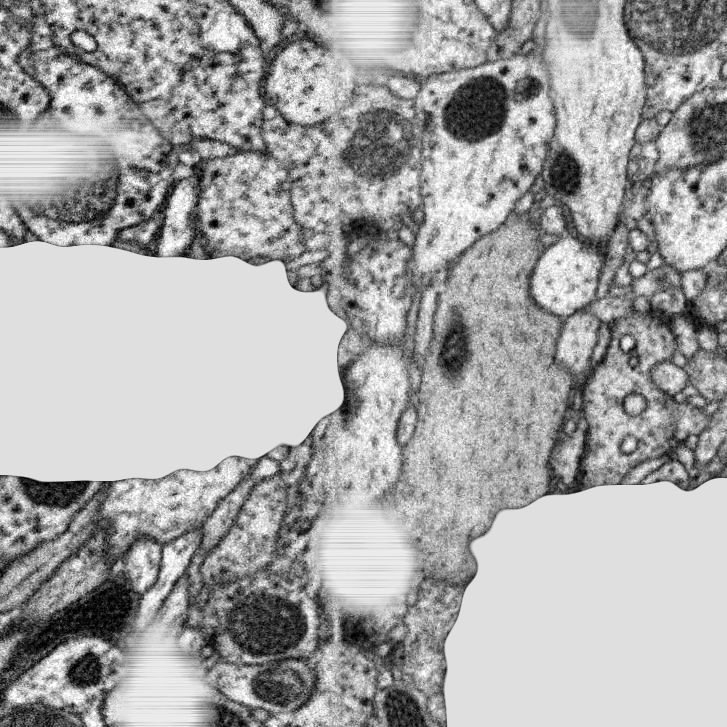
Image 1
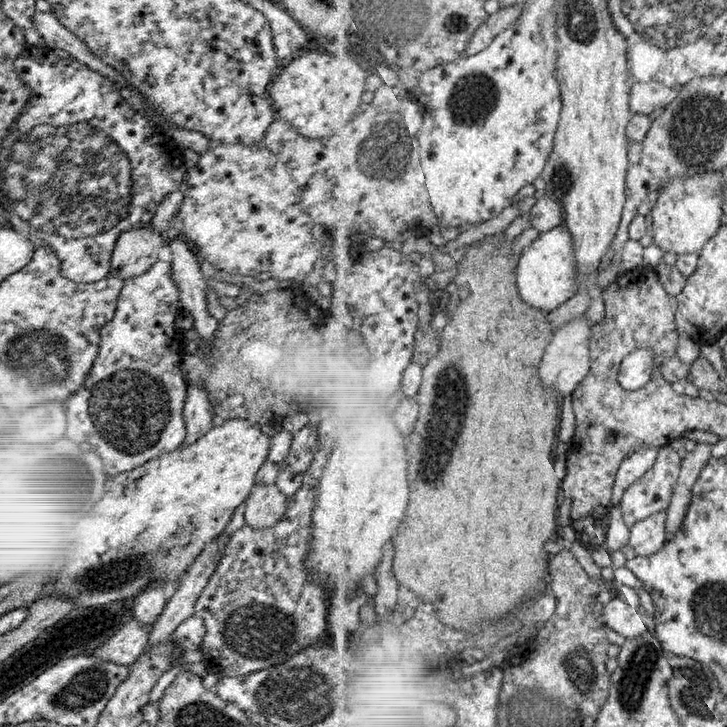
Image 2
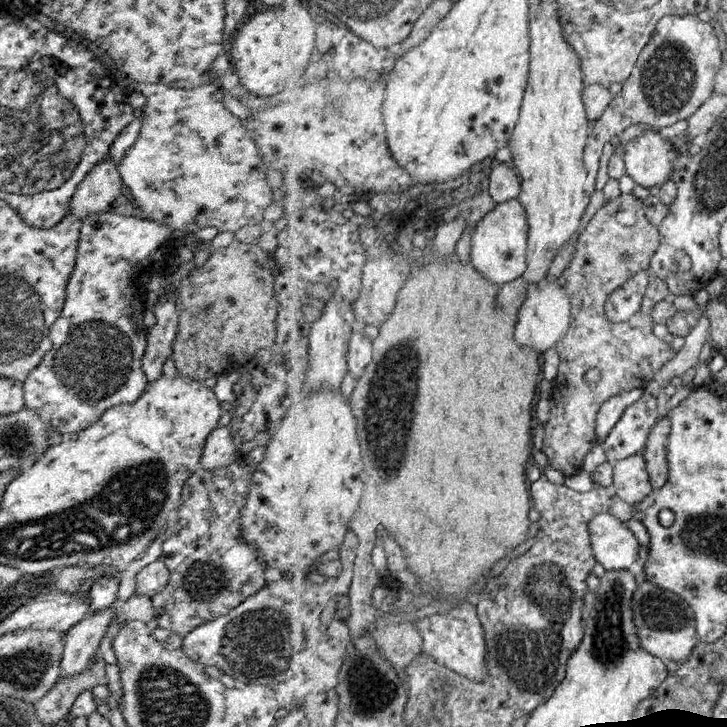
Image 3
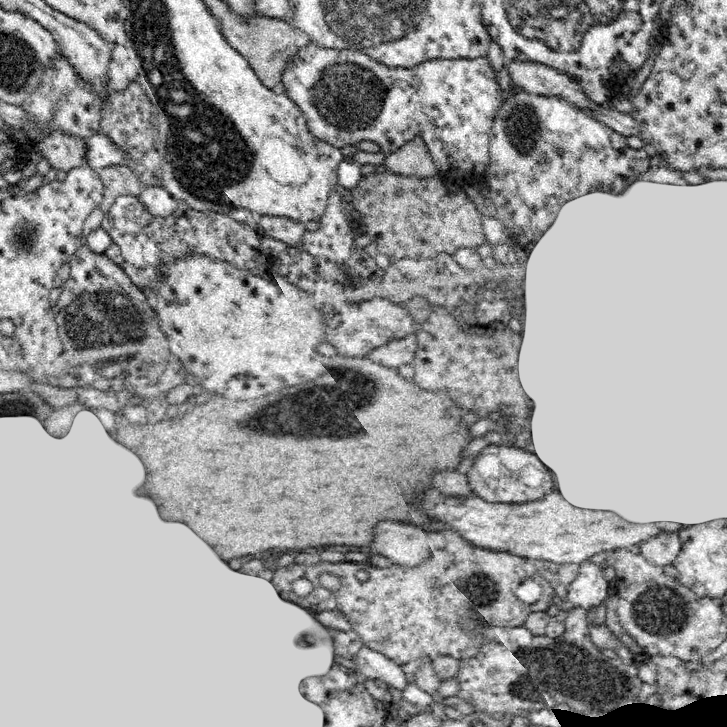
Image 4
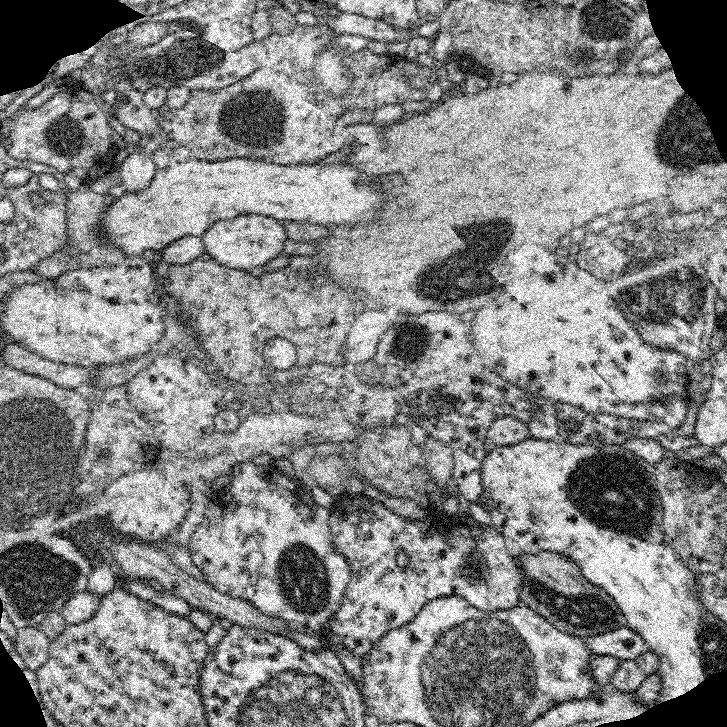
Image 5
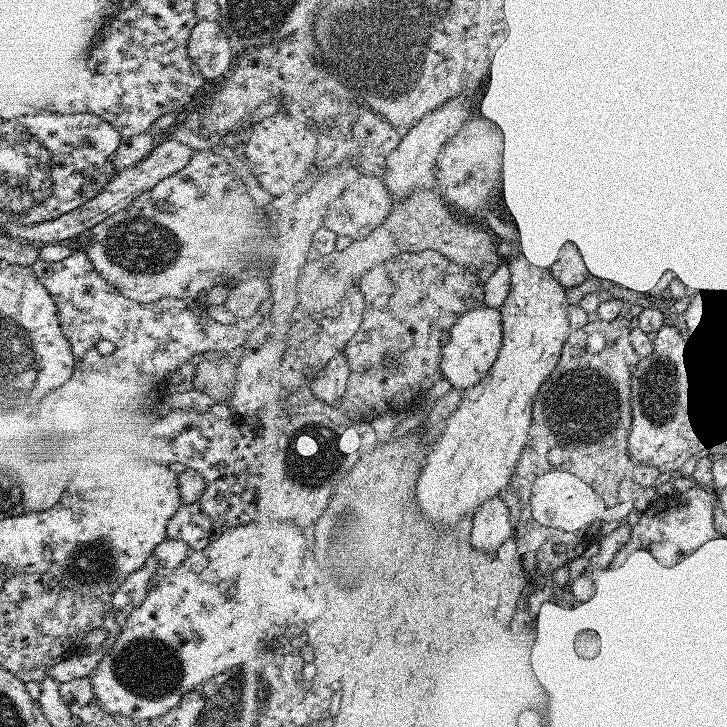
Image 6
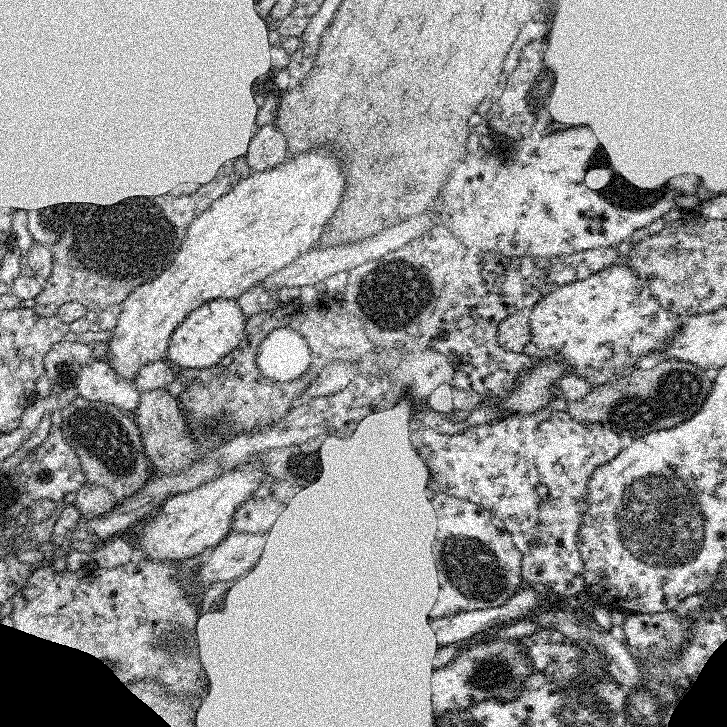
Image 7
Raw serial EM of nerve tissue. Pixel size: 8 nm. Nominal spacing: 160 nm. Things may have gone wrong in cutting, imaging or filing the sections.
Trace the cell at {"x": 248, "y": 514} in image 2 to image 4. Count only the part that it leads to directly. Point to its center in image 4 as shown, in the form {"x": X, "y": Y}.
{"x": 288, "y": 230}

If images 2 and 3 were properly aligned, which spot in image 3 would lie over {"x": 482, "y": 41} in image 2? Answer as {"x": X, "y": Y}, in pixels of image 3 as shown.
{"x": 442, "y": 11}

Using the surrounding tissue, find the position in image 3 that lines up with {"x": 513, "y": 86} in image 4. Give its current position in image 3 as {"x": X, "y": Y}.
{"x": 110, "y": 190}

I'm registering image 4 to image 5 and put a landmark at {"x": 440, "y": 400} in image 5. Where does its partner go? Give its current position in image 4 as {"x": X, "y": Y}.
{"x": 350, "y": 273}

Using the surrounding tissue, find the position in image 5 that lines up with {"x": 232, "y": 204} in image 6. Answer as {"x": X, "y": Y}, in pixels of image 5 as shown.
{"x": 225, "y": 520}

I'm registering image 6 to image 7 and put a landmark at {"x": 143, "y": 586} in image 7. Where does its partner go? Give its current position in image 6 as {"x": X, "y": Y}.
{"x": 426, "y": 93}

